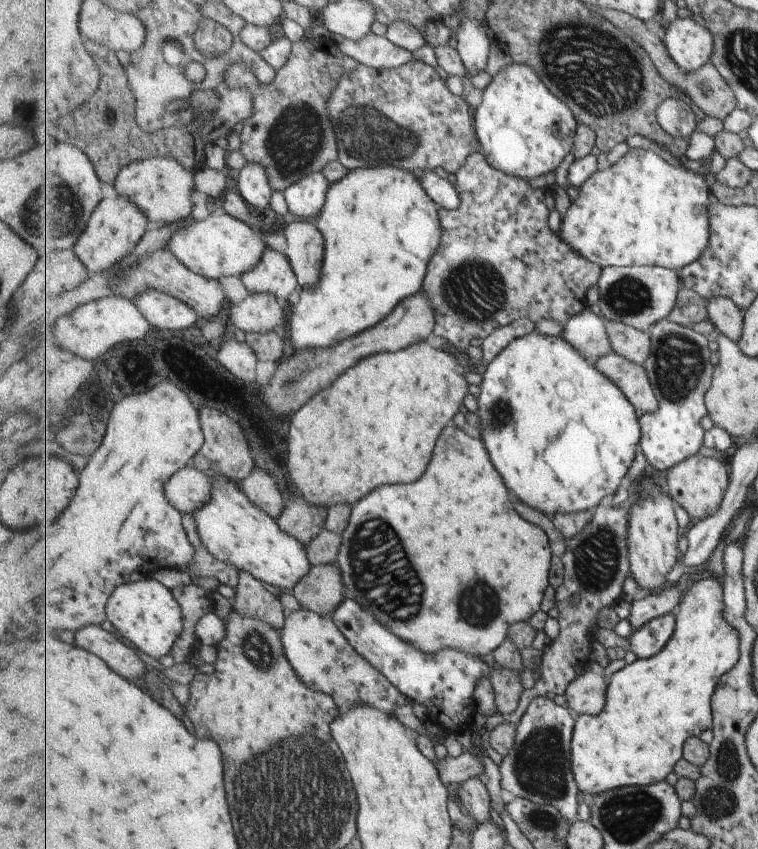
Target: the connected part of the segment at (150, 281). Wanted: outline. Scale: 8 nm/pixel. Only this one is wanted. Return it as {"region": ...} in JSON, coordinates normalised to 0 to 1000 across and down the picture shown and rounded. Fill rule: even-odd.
{"region":[[[226,296],[204,297],[202,302],[191,304],[174,322],[168,324],[168,327],[160,330],[160,335],[154,335],[154,345],[170,353],[178,355],[178,351],[186,344],[197,342],[210,342],[218,344],[236,353],[251,358],[257,367],[263,369],[263,375],[266,377],[284,376],[286,370],[294,363],[297,356],[297,344],[289,330],[278,329],[277,326],[265,325],[263,322],[255,320],[235,302],[231,302]]]}

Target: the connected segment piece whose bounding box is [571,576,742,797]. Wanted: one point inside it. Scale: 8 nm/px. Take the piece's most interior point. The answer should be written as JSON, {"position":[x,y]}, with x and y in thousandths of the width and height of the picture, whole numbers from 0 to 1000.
{"position":[863,830]}

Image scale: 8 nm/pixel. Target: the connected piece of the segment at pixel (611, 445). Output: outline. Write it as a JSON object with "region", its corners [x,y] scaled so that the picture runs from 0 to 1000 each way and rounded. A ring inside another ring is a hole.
{"region":[[[703,390],[701,393],[690,396],[690,398],[677,400],[648,429],[642,430],[632,457],[635,462],[628,469],[631,475],[628,488],[633,494],[633,506],[640,504],[633,514],[640,519],[641,527],[645,528],[645,532],[648,532],[648,542],[653,542],[653,549],[658,551],[664,565],[669,565],[669,572],[674,577],[679,577],[679,582],[690,591],[719,601],[720,607],[727,610],[737,605],[735,601],[743,601],[743,605],[785,601],[785,596],[798,591],[796,589],[798,584],[806,587],[811,582],[819,572],[822,561],[827,561],[830,554],[832,554],[840,537],[840,530],[844,530],[847,517],[847,499],[843,499],[840,482],[836,476],[832,476],[822,458],[817,457],[817,453],[811,452],[806,444],[790,438],[786,429],[780,429],[772,419],[766,419],[748,400],[743,400],[739,396],[716,395]]]}

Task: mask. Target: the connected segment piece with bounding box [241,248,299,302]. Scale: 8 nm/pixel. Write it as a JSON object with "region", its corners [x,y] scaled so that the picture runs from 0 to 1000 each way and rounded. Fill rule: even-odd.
{"region":[[[352,292],[347,309],[331,320],[318,325],[318,331],[326,343],[332,346],[360,346],[363,351],[379,355],[384,344],[394,337],[393,325],[383,306],[371,297]]]}

